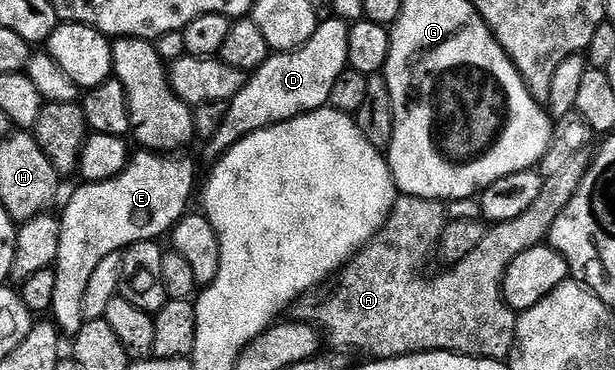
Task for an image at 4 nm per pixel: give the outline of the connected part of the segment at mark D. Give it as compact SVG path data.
M333 16L327 18L327 22L326 19L319 21L318 31L301 48L271 53L268 61L247 77L244 88L240 88L240 92L236 92L236 96L230 99L225 107L222 124L212 139L213 145L222 146L221 148L232 147L252 132L287 122L293 118L300 118L303 114L312 113L313 110L323 109L329 103L332 88L336 88L336 80L340 80L340 76L350 65L348 42L351 23Z

